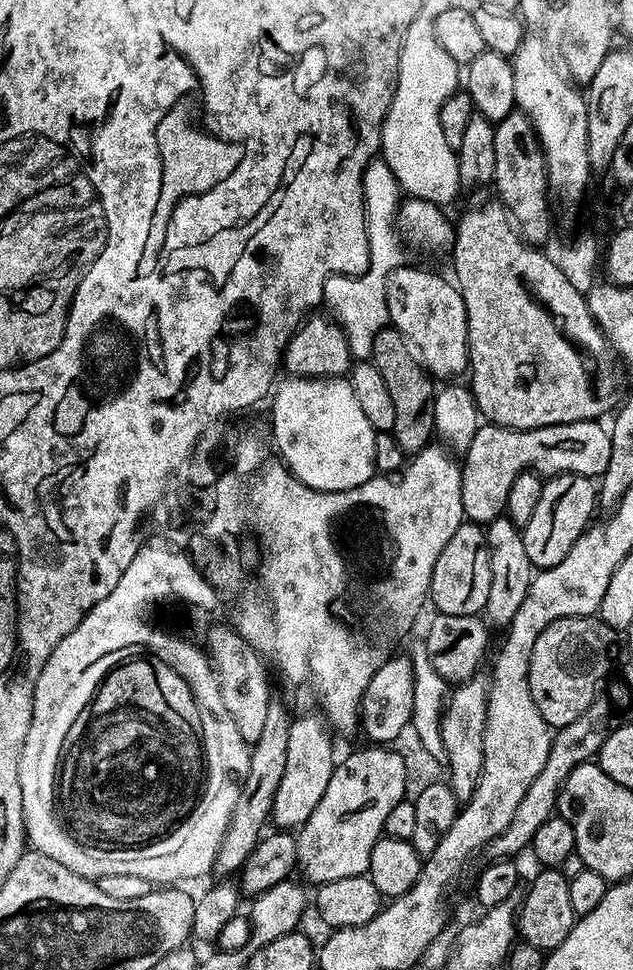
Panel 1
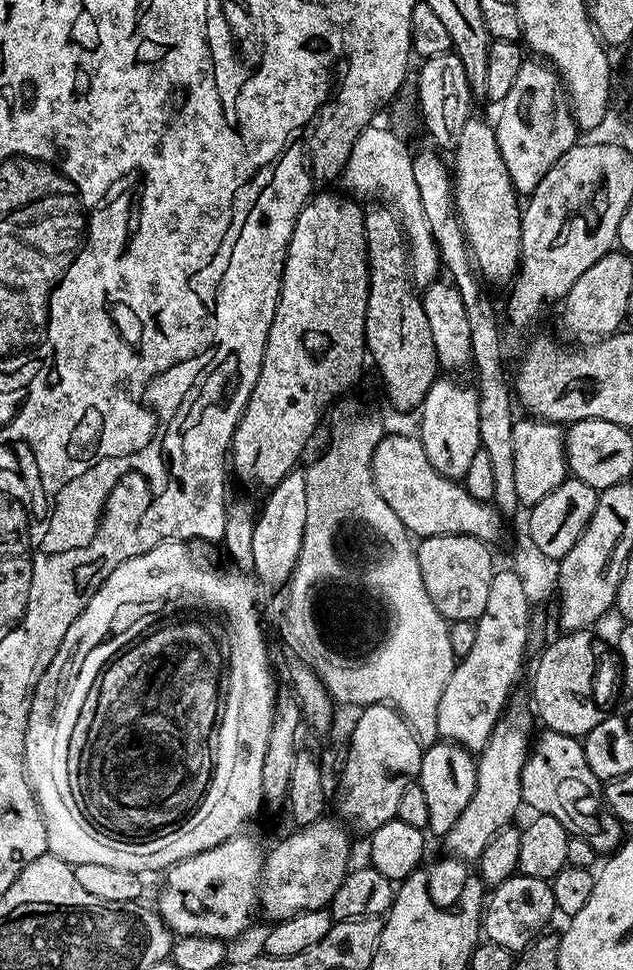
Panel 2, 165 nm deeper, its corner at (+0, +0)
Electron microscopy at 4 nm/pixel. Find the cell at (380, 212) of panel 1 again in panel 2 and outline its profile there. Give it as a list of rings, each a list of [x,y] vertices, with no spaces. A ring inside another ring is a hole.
[[[368,125],[355,139],[340,180],[349,189],[346,189],[349,193],[354,192],[352,194],[355,197],[374,196],[396,206],[400,214],[398,220],[404,230],[408,246],[409,275],[413,285],[424,290],[429,284],[437,281],[442,265],[440,251],[437,249],[429,222],[426,221],[425,210],[422,209],[418,182],[414,177],[413,153],[398,135],[378,125]]]

